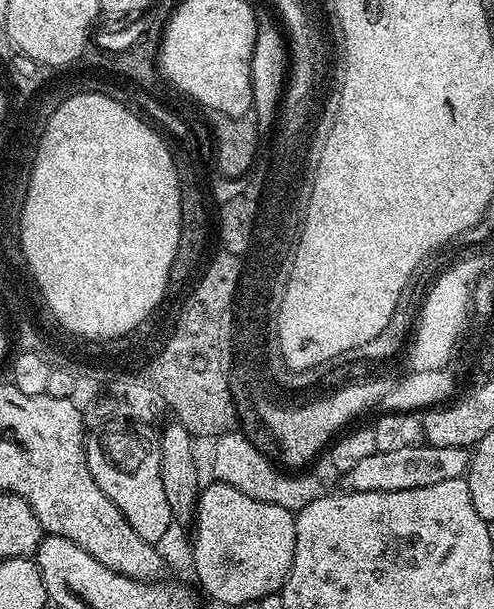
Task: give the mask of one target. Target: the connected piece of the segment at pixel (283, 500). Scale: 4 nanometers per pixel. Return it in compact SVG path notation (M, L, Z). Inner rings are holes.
M235 432L213 439L214 451L210 454L210 462L214 465L213 477L224 484L232 484L232 488L240 488L244 496L252 496L252 500L264 500L268 504L280 504L280 508L288 508L295 512L312 504L312 500L322 497L324 487L318 478L310 474L285 472L281 474L273 465L271 459L266 458L240 432Z

